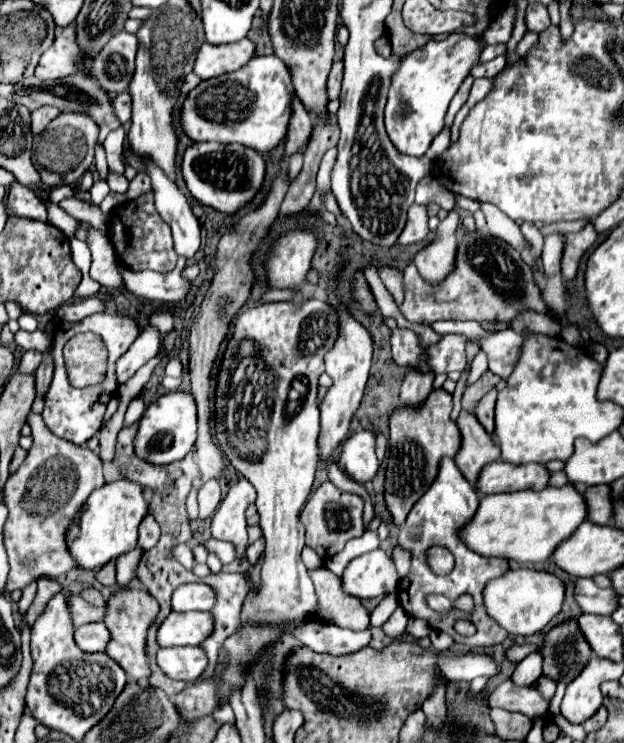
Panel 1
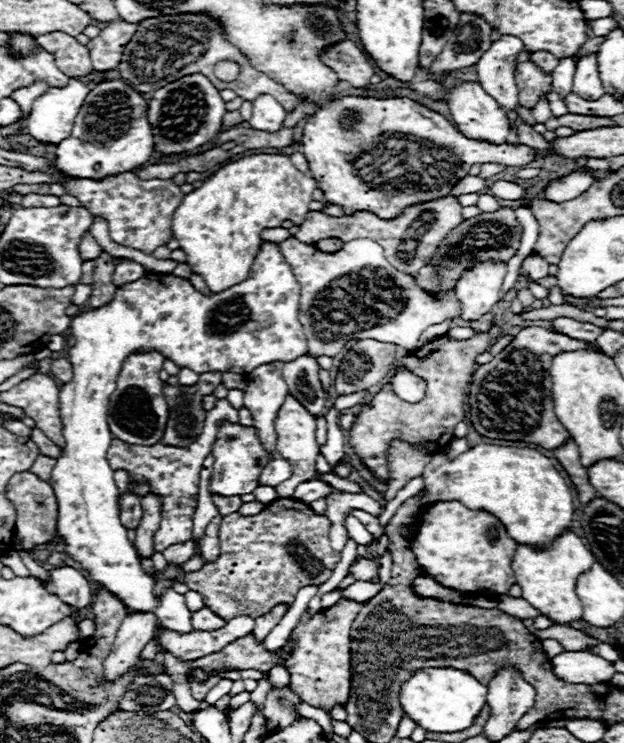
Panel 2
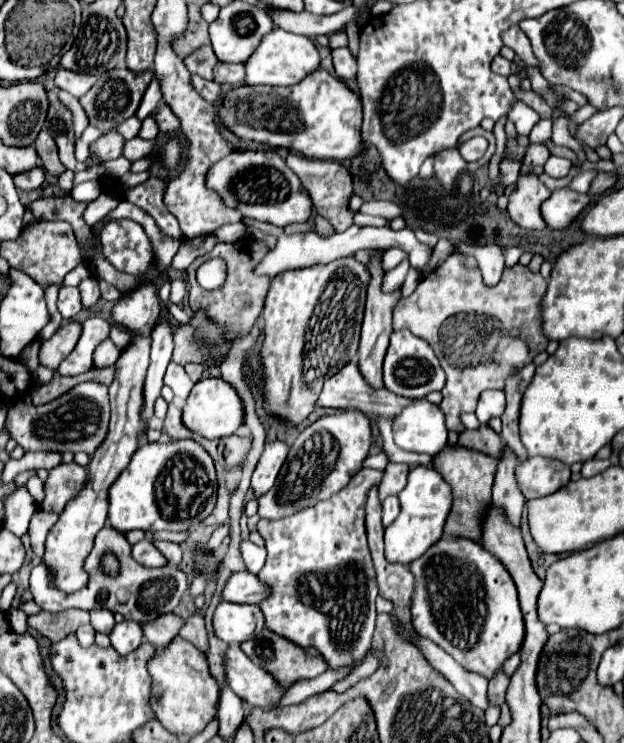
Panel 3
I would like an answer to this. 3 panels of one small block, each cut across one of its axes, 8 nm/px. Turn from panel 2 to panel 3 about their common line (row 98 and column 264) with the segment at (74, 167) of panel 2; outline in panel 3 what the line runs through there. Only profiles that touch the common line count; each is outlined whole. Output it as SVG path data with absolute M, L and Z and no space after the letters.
M316 70L312 76L300 80L300 84L292 84L292 88L284 86L238 86L230 88L218 108L220 122L228 132L238 136L240 140L254 140L272 148L288 148L300 152L308 158L318 160L346 160L354 158L362 152L362 104L358 94L354 94L342 80L330 76L326 70Z

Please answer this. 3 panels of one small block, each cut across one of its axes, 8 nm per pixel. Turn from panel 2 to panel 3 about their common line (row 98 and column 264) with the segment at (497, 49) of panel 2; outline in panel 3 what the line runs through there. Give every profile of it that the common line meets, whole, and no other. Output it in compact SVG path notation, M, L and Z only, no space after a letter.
M344 410L340 414L322 416L306 426L290 446L288 460L284 462L276 484L268 494L258 498L260 518L278 520L292 516L342 490L348 480L362 468L362 460L368 456L370 444L372 424L368 414L360 410Z

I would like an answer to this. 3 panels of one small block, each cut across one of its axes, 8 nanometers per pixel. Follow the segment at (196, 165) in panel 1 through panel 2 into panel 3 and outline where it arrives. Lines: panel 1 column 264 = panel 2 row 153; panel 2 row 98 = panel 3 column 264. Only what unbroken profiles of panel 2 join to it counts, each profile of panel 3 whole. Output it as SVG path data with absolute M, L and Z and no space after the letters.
M244 148L228 154L224 160L212 164L206 176L208 188L212 188L228 208L236 208L244 218L268 222L274 226L288 226L294 222L306 222L310 218L312 200L304 192L296 174L286 166L284 158L274 148Z

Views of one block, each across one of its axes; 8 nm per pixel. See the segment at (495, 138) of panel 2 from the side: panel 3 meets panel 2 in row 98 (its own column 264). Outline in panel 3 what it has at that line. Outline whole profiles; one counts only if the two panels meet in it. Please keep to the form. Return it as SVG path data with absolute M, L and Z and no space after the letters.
M280 440L276 442L268 442L264 446L264 452L256 464L256 470L252 474L252 490L254 496L258 498L260 494L268 492L268 488L272 488L272 484L276 482L276 476L284 464L288 456L288 446Z

